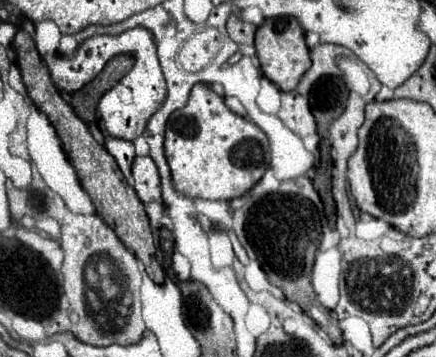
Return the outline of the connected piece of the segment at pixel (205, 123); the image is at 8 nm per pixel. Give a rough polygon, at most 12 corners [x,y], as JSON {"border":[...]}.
{"border":[[205,83],[171,115],[179,193],[229,201],[271,163],[265,133]]}

